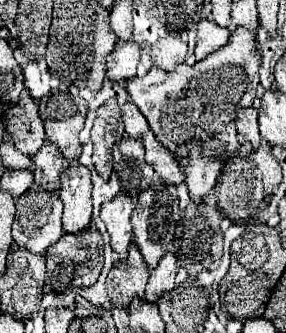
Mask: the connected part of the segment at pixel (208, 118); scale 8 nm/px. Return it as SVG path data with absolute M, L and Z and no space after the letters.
M236 29L230 35L230 43L226 47L198 61L194 67L186 63L176 65L174 71L162 71L158 67L152 67L146 75L126 81L126 89L132 97L132 103L142 111L156 139L174 155L180 169L184 171L188 193L194 193L192 201L206 199L206 191L212 191L216 187L222 169L226 169L226 165L238 153L240 143L236 137L236 107L252 105L258 87L258 65L260 65L260 51L254 53L254 35L246 29Z

